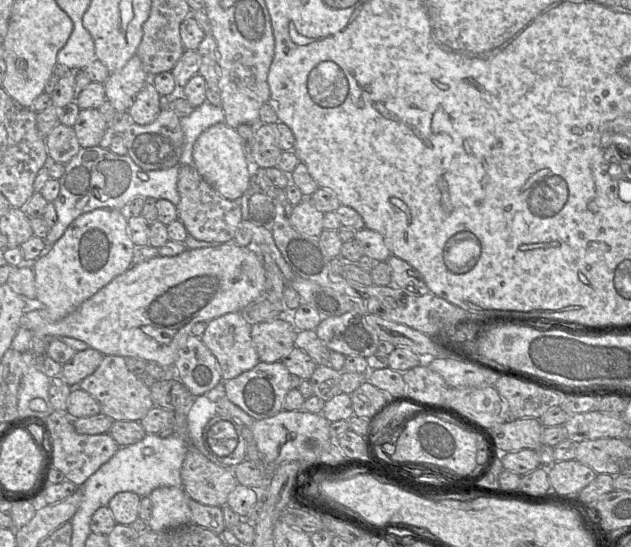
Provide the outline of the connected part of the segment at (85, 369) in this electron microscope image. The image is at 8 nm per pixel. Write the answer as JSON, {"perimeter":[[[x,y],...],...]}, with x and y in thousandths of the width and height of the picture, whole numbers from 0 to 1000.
{"perimeter":[[[144,634],[124,642],[117,653],[98,667],[95,689],[114,709],[151,680],[165,649]]]}

